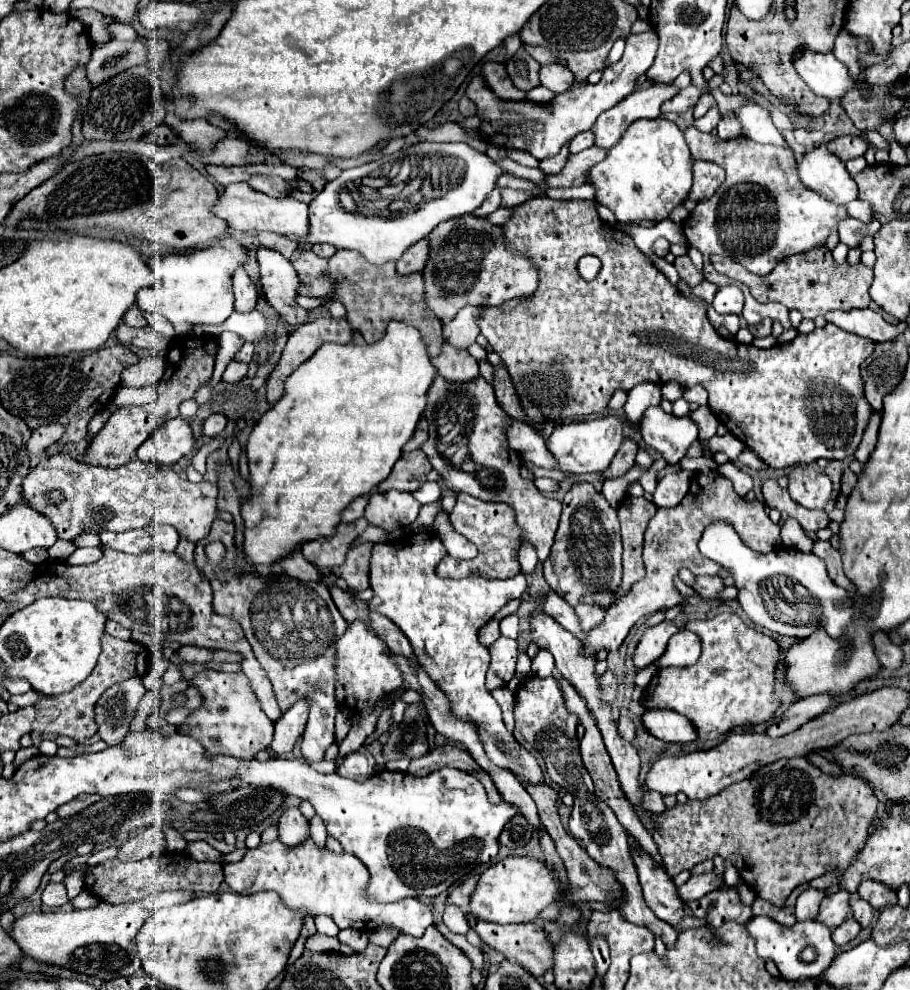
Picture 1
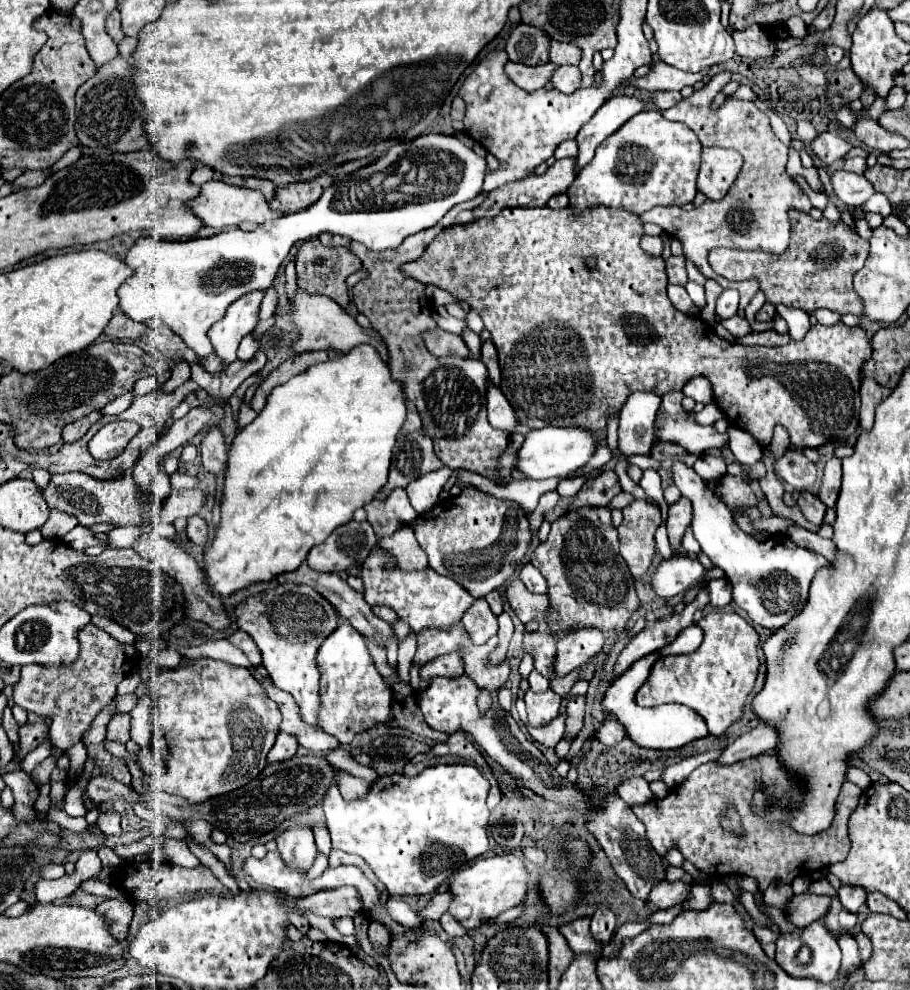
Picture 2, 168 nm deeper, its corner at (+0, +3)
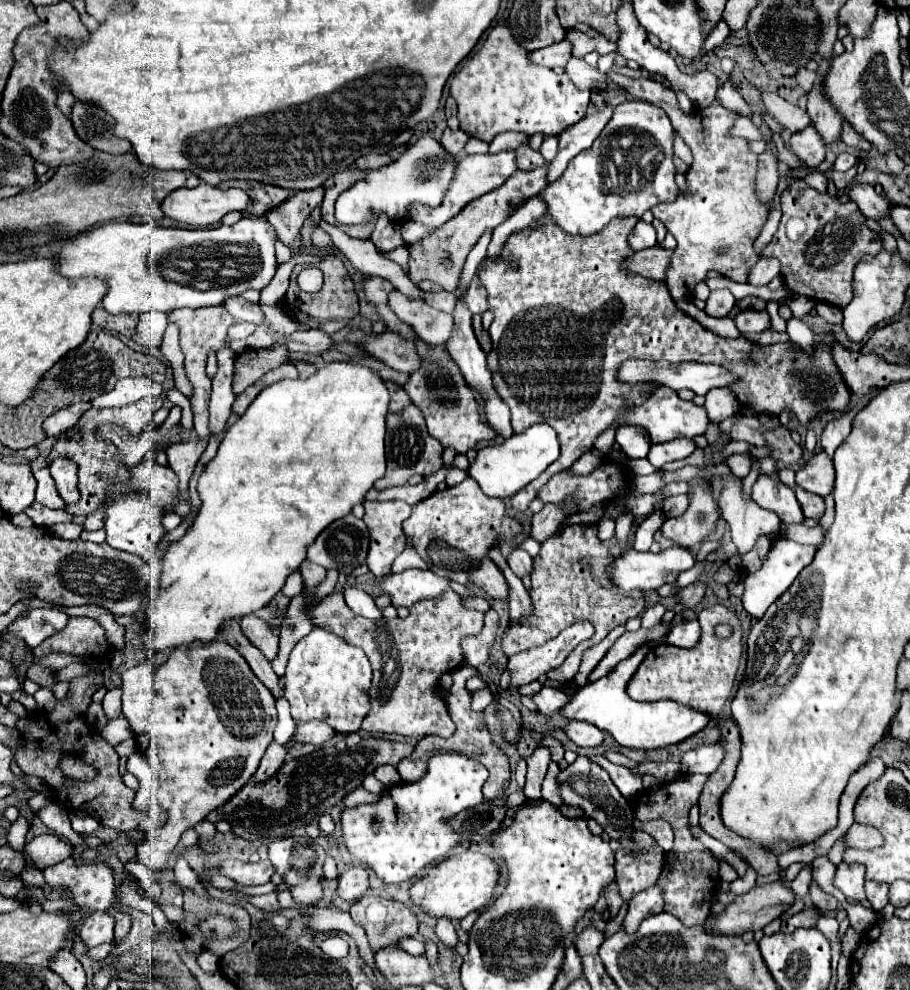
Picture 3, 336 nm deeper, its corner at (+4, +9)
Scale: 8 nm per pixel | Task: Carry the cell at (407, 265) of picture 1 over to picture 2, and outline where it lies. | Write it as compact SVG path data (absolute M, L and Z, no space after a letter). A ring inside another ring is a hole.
M535 206L535 208L503 208L499 216L495 218L483 218L469 224L455 224L449 228L443 228L433 242L427 246L425 254L413 262L407 262L401 266L401 272L407 278L419 280L423 284L435 284L453 296L459 296L465 300L465 304L475 310L483 322L485 328L491 332L491 340L499 352L499 364L501 364L501 392L517 412L517 418L521 424L529 428L545 428L545 426L571 426L571 422L581 422L583 426L593 426L593 430L605 430L605 420L611 410L619 410L623 402L629 398L629 394L637 390L649 390L659 396L667 394L669 390L681 390L691 378L705 376L709 378L713 386L715 404L723 410L729 424L749 432L759 446L767 446L773 436L773 428L781 424L789 432L789 448L793 450L805 450L805 448L819 448L827 442L833 444L845 444L847 438L857 432L859 428L859 388L861 388L861 368L871 358L871 342L861 326L847 326L843 322L837 322L833 326L813 324L803 340L791 340L785 346L743 346L743 344L729 344L727 340L721 340L715 330L705 324L699 316L687 316L679 312L671 300L667 298L667 274L665 274L665 260L653 258L645 254L639 248L639 240L643 236L643 224L637 214L625 214L625 210L609 210L605 206L595 206L593 210L585 210L585 214L575 214L573 206L553 210L549 206ZM595 256L597 268L587 268L585 258Z

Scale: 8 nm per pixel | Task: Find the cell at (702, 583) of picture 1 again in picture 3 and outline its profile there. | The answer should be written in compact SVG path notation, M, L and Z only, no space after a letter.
M669 548L659 554L627 550L619 554L609 572L615 586L623 590L655 590L663 584L665 574L683 572L695 564L695 558L685 548Z

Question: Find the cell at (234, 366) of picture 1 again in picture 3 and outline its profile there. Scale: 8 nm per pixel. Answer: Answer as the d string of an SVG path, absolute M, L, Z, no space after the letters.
M239 322L239 324L233 324L233 326L229 328L229 338L231 338L231 340L243 340L243 338L247 338L249 334L253 334L253 330L255 330L255 324Z

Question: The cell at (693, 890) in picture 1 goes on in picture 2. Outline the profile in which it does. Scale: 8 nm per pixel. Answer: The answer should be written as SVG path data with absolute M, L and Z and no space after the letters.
M677 880L677 882L661 882L661 886L657 886L657 890L653 890L653 894L649 894L649 906L653 910L663 910L663 908L671 908L677 906L681 902L685 902L691 894L691 884Z

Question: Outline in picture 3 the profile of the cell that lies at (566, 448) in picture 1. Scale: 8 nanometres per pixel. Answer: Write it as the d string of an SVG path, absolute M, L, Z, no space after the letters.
M535 424L523 434L513 434L509 440L477 450L477 458L469 464L469 476L475 478L481 490L495 498L509 498L533 482L551 462L559 458L559 440L549 424Z

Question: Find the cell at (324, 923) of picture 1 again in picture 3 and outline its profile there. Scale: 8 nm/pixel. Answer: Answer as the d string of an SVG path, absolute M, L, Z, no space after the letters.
M413 936L413 940L403 940L403 944L399 948L405 948L405 952L415 954L415 956L425 954L425 942L421 938L417 938L417 936Z

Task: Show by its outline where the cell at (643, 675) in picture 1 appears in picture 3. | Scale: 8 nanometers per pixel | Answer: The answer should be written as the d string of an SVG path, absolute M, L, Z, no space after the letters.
M649 646L639 648L633 656L629 656L629 660L623 660L621 664L617 664L617 668L609 676L577 688L573 692L573 696L569 698L569 702L561 708L561 716L567 720L589 722L589 724L597 726L599 730L607 730L621 746L641 748L641 750L665 748L671 744L679 744L685 738L703 730L709 722L709 716L705 716L699 710L685 708L683 704L677 704L671 700L669 702L667 700L635 702L633 698L629 698L629 694L627 694L629 678L635 674L647 652L649 652Z

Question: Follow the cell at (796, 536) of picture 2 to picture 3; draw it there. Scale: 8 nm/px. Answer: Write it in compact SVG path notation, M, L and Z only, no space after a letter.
M759 476L757 482L753 484L751 498L761 508L775 512L785 524L805 520L801 506L795 498L795 492L789 486L785 486L781 480L773 480L771 476Z

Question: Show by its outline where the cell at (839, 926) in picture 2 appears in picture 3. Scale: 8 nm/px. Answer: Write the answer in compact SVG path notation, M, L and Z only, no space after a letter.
M811 882L811 888L809 888L809 898L811 902L815 904L817 910L821 910L823 914L833 914L837 908L839 908L839 900L827 892L823 892L815 882Z

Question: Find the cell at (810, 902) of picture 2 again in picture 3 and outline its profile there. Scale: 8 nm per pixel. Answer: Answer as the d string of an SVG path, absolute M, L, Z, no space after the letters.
M771 882L771 884L763 884L763 886L757 884L747 894L741 894L733 902L729 902L723 912L717 912L717 914L713 912L709 916L709 918L713 918L709 930L715 932L715 934L727 934L727 936L741 936L747 930L753 930L753 932L761 930L771 920L779 918L795 900L797 898L791 892L791 888L785 886L785 884L781 884L781 882Z

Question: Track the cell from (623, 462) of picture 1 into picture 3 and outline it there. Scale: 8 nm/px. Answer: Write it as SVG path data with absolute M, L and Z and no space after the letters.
M543 506L543 510L533 514L533 518L531 518L531 538L535 538L537 542L543 542L559 528L563 518L565 518L565 514L559 508Z

